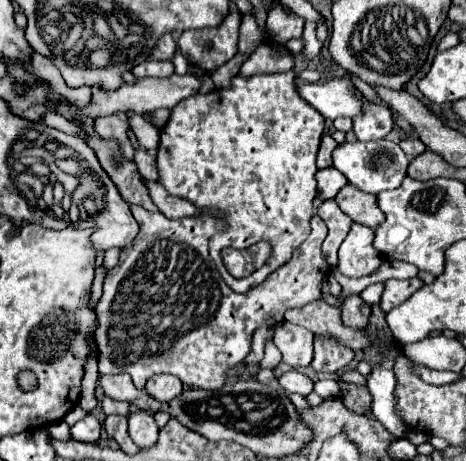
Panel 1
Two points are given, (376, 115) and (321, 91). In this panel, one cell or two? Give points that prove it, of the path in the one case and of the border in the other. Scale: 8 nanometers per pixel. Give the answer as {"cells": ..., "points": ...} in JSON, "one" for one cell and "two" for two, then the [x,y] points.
{"cells":"two","points":[[353,119],[363,112],[363,104],[360,98]]}

